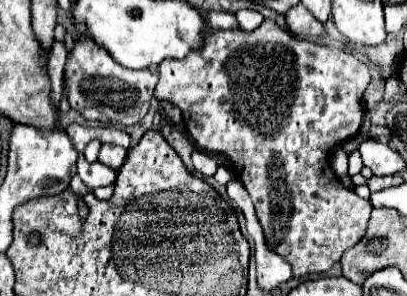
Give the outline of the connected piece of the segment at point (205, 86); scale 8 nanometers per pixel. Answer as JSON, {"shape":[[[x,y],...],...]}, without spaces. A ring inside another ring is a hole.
{"shape":[[[264,20],[254,32],[242,32],[240,28],[232,28],[232,30],[214,30],[214,28],[204,28],[202,32],[202,46],[190,50],[190,54],[182,60],[162,60],[162,64],[158,66],[160,70],[160,80],[156,84],[154,96],[158,100],[168,100],[174,106],[178,106],[182,110],[184,116],[184,124],[190,132],[190,136],[194,138],[194,142],[204,150],[204,152],[220,152],[226,154],[236,168],[238,180],[244,184],[244,188],[248,190],[258,220],[264,228],[264,236],[270,244],[270,248],[274,248],[274,252],[278,252],[280,256],[284,256],[290,264],[292,264],[292,272],[296,278],[308,276],[308,274],[320,274],[330,270],[344,254],[344,250],[356,246],[364,236],[366,236],[366,228],[368,228],[368,220],[370,220],[370,212],[372,212],[372,204],[370,200],[364,200],[360,196],[356,196],[354,190],[348,190],[340,184],[334,184],[336,174],[332,172],[330,166],[330,150],[348,140],[350,136],[354,136],[360,130],[362,118],[364,118],[364,110],[362,110],[362,94],[370,82],[370,70],[364,62],[360,62],[356,56],[340,50],[340,48],[324,48],[318,46],[310,40],[298,40],[294,36],[290,36],[288,32],[284,32],[274,20]]]}

